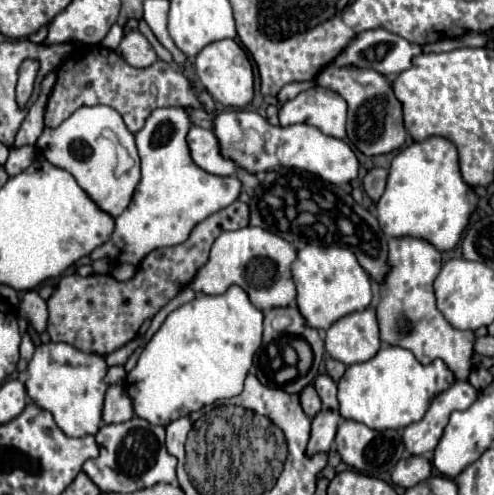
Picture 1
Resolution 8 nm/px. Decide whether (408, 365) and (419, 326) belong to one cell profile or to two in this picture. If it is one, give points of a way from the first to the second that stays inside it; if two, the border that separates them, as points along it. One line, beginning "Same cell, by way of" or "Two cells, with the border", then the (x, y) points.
Two cells, with the border (383, 345), (404, 347), (424, 364), (432, 363), (435, 359), (442, 359), (445, 365), (455, 373), (455, 377), (458, 380)

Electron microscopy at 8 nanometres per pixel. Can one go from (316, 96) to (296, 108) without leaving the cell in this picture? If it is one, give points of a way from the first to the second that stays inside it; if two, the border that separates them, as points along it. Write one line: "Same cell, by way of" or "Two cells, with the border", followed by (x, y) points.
Same cell, by way of (304, 96)

